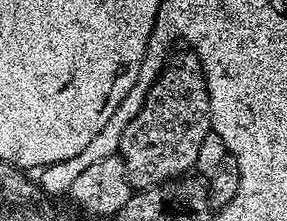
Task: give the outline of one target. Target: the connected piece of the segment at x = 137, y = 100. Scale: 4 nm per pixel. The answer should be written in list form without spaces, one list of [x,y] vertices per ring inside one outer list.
[[[167,39],[166,43],[162,45],[162,52],[157,54],[155,58],[148,53],[144,54],[143,60],[139,64],[139,72],[138,76],[135,78],[134,84],[130,86],[129,90],[126,92],[126,96],[122,98],[122,102],[115,108],[114,114],[106,120],[106,125],[95,135],[95,138],[91,140],[89,146],[86,146],[80,154],[76,154],[70,159],[64,159],[60,163],[50,164],[47,168],[41,169],[41,172],[39,173],[40,184],[38,180],[39,189],[41,186],[46,193],[52,196],[58,196],[60,194],[61,196],[65,195],[70,186],[72,186],[74,176],[77,176],[79,172],[86,171],[88,166],[92,166],[92,164],[105,159],[108,156],[115,155],[119,151],[124,128],[126,128],[128,122],[130,122],[134,116],[139,114],[143,102],[145,101],[145,98],[147,98],[147,94],[152,89],[153,83],[173,61],[171,59],[174,56],[177,46],[177,41]]]

